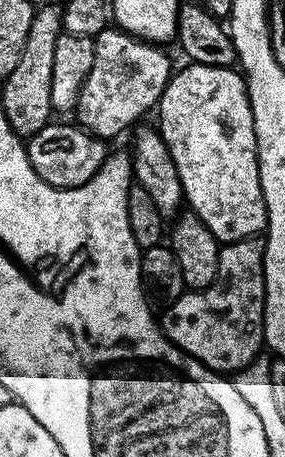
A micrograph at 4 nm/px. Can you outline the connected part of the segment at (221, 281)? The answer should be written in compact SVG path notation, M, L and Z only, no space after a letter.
M249 238L223 245L216 281L209 288L185 291L170 307L166 335L186 355L221 374L235 374L245 368L261 355L264 344L263 243Z

